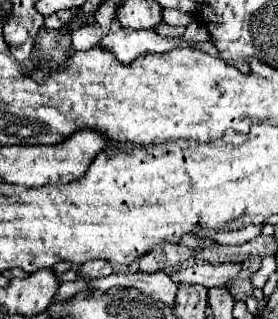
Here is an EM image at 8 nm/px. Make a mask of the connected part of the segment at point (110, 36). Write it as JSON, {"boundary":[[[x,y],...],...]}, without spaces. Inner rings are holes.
{"boundary":[[[112,26],[112,30],[100,40],[100,48],[114,54],[120,64],[130,64],[144,52],[168,52],[172,48],[194,48],[194,44],[182,42],[180,38],[162,38],[152,30],[132,30]]]}

